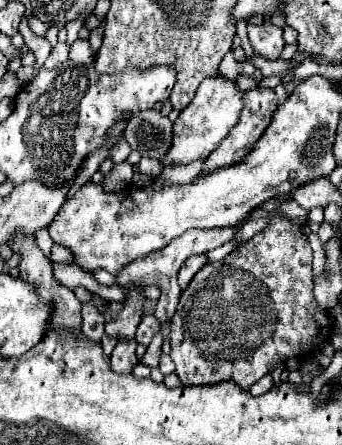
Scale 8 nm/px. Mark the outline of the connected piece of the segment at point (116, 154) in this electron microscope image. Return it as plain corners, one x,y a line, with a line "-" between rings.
119,140
117,146
113,146
113,150
111,150
111,160
113,160
115,164
117,164
117,162
125,162
129,154
131,154
129,144
127,144
125,140

